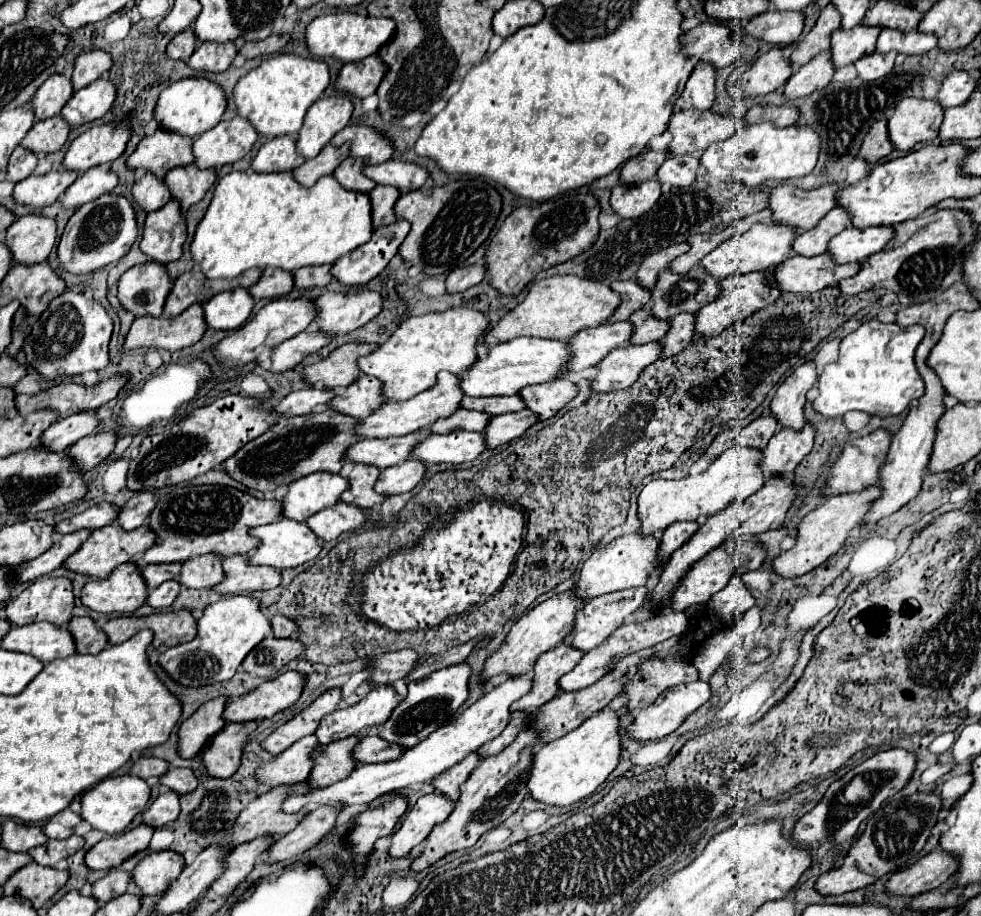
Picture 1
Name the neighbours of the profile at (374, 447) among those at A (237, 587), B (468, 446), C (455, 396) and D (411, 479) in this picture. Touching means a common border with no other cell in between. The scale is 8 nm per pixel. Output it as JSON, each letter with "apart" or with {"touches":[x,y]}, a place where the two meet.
{"A":"apart","B":{"touches":[419,442]},"C":{"touches":[394,436]},"D":{"touches":[396,464]}}

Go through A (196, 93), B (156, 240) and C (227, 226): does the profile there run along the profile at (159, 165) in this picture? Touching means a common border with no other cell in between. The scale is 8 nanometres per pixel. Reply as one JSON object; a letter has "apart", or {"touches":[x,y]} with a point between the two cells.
{"A":{"touches":[175,133]},"B":"apart","C":"apart"}

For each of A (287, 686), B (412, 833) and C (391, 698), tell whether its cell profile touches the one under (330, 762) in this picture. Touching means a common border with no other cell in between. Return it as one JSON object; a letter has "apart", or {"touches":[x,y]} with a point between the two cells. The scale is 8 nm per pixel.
{"A":"apart","B":"apart","C":{"touches":[342,738]}}

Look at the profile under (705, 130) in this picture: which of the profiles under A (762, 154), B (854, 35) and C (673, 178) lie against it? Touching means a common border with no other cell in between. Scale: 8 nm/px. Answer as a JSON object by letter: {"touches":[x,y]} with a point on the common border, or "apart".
{"A":{"touches":[720,140]},"B":"apart","C":{"touches":[684,154]}}

